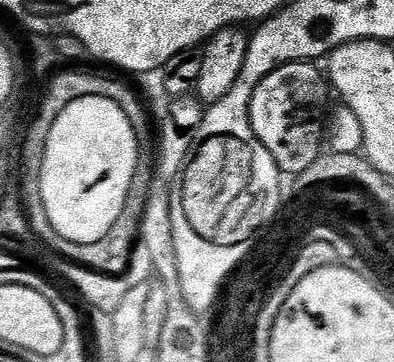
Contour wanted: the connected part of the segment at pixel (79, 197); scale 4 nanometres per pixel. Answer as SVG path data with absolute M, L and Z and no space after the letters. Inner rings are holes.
M105 94L69 102L69 106L65 106L61 114L57 114L53 130L49 130L49 142L45 142L45 154L41 162L41 202L45 202L45 214L53 230L57 230L57 234L69 242L101 242L101 238L110 234L113 222L117 222L117 218L121 218L125 210L129 186L133 182L138 161L137 134L129 118L125 118L125 110L121 110L117 102L113 102Z

